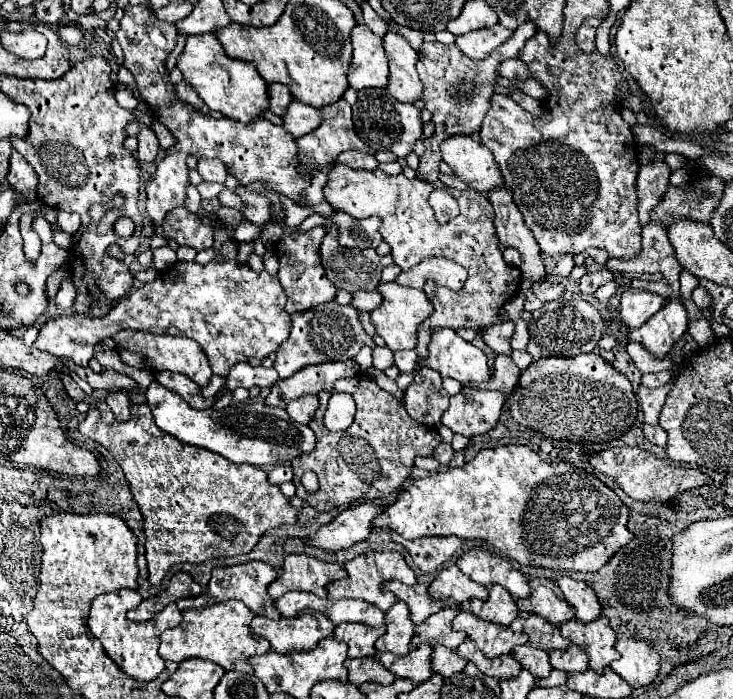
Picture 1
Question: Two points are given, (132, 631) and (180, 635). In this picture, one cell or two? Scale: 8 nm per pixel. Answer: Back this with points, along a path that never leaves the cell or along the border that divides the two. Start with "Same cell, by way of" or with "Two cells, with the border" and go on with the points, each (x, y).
Two cells, with the border (166, 661), (158, 653), (160, 646), (159, 636), (165, 630), (180, 624), (182, 620), (181, 611)

